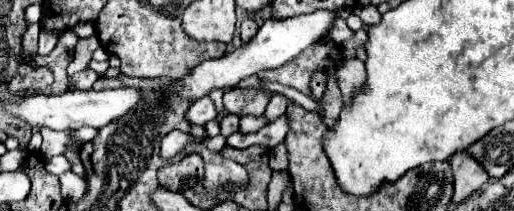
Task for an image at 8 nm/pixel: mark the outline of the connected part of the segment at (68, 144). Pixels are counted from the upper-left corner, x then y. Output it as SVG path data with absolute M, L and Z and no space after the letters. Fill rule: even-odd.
M43 128L41 130L41 136L43 136L43 146L41 146L41 154L43 156L57 156L57 154L63 154L67 148L71 150L79 150L79 144L75 144L69 136L69 132L55 132L55 130L49 130L49 128Z

